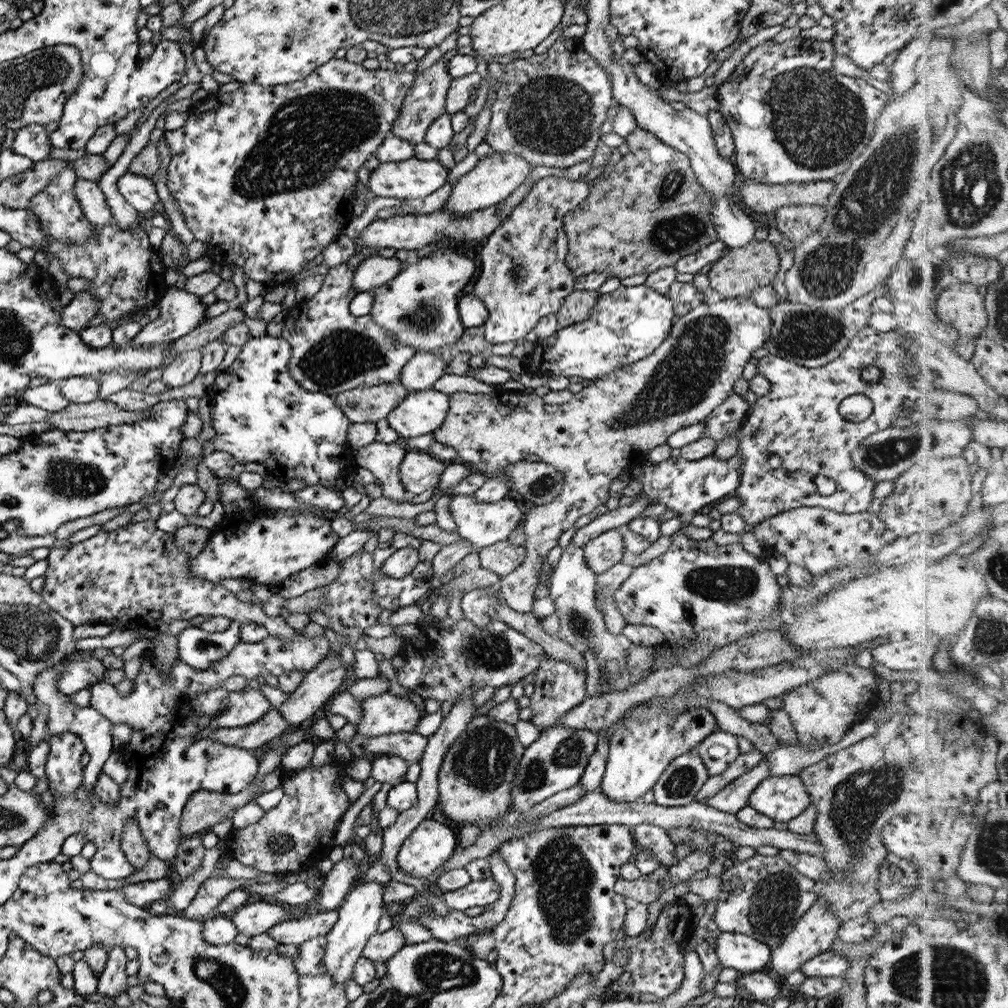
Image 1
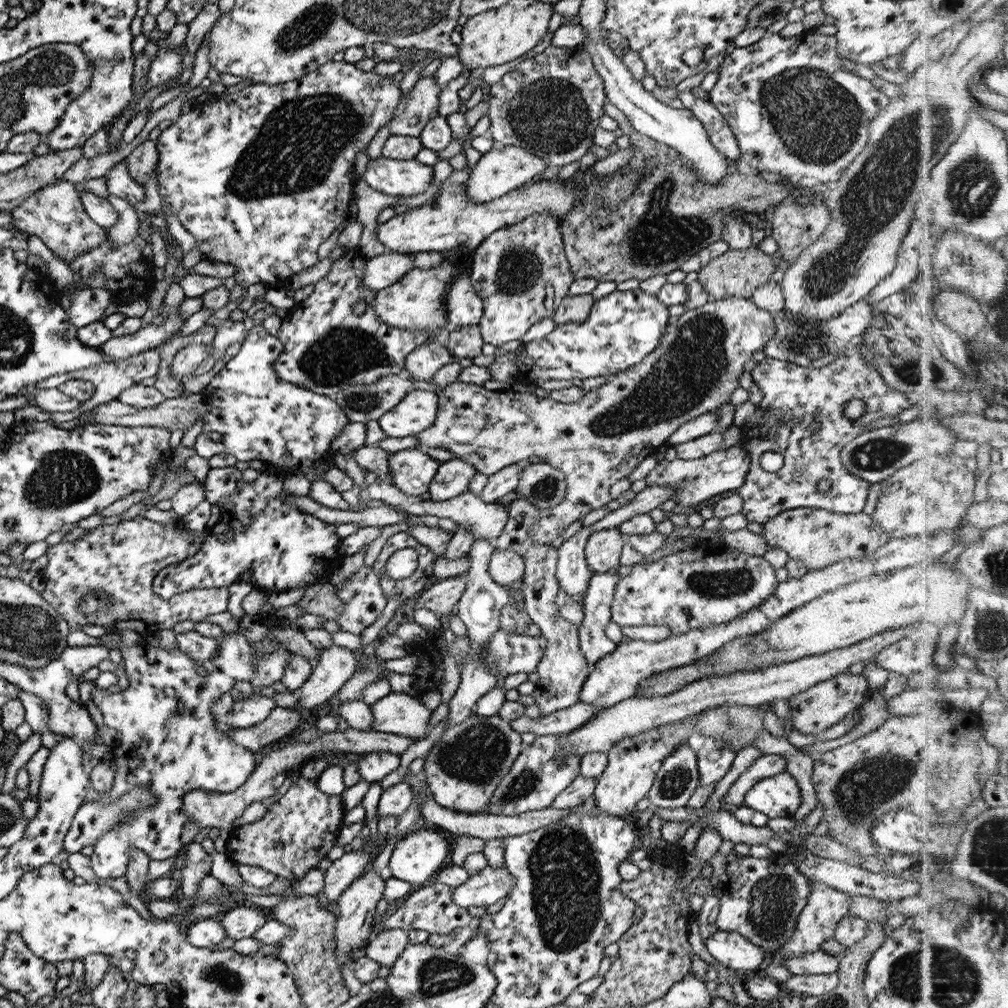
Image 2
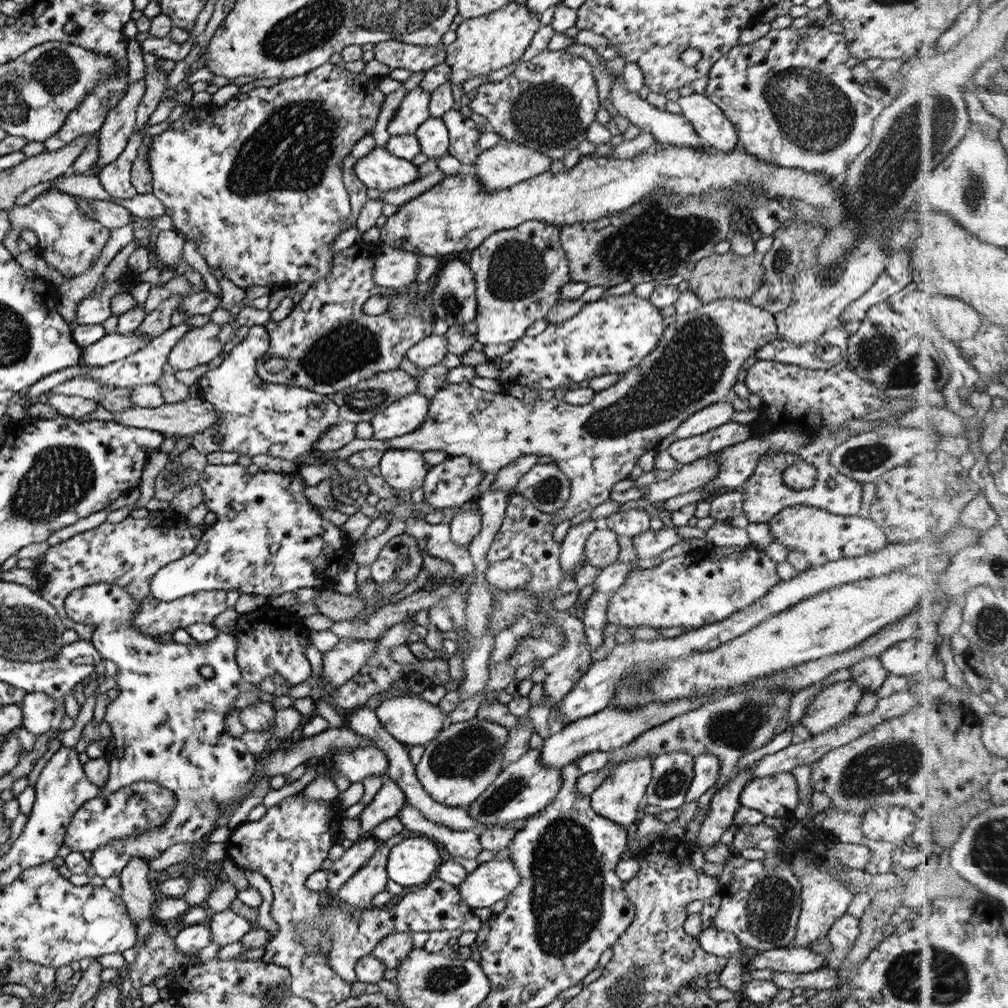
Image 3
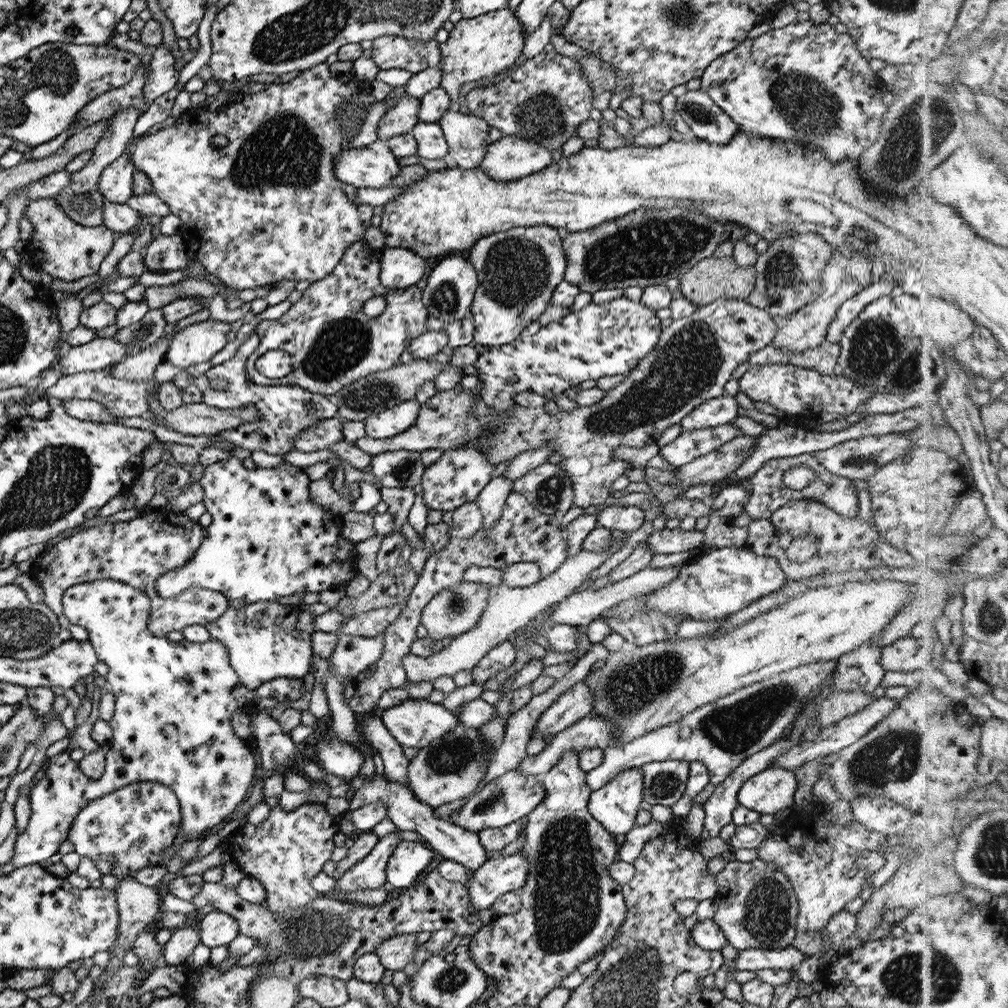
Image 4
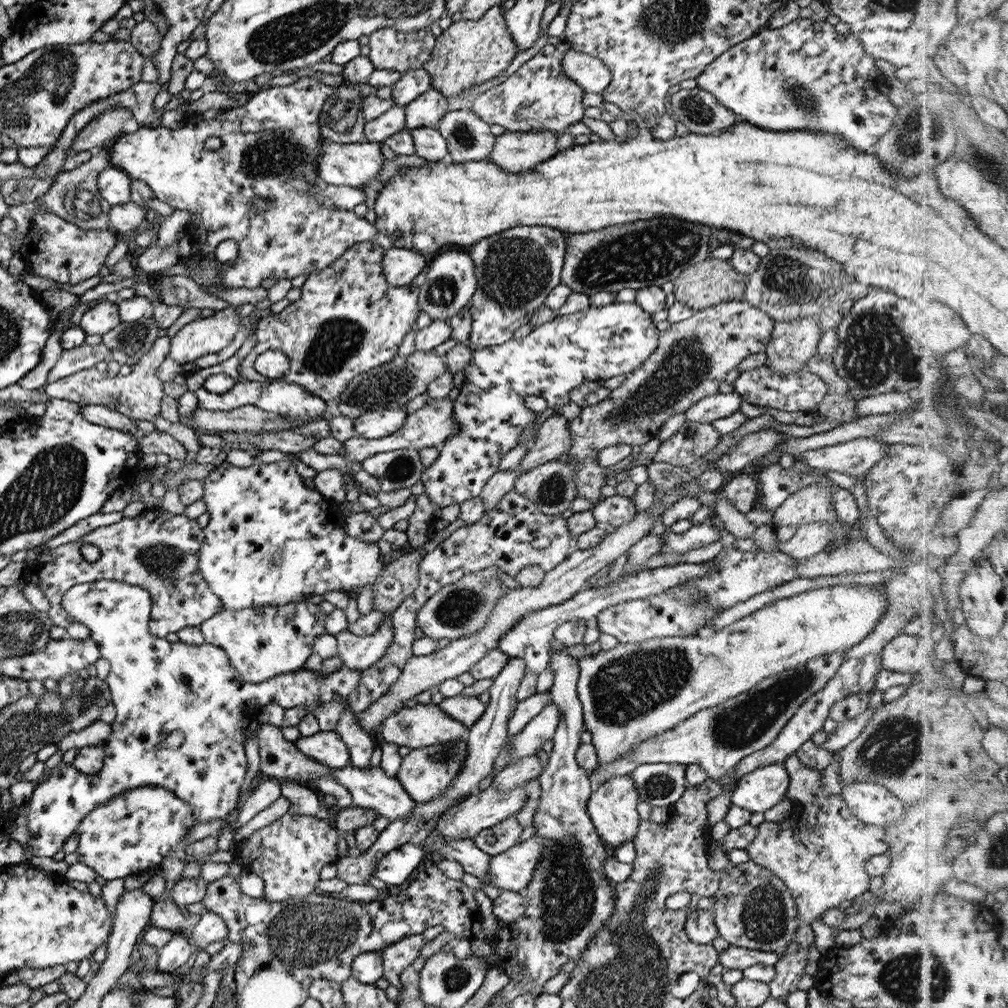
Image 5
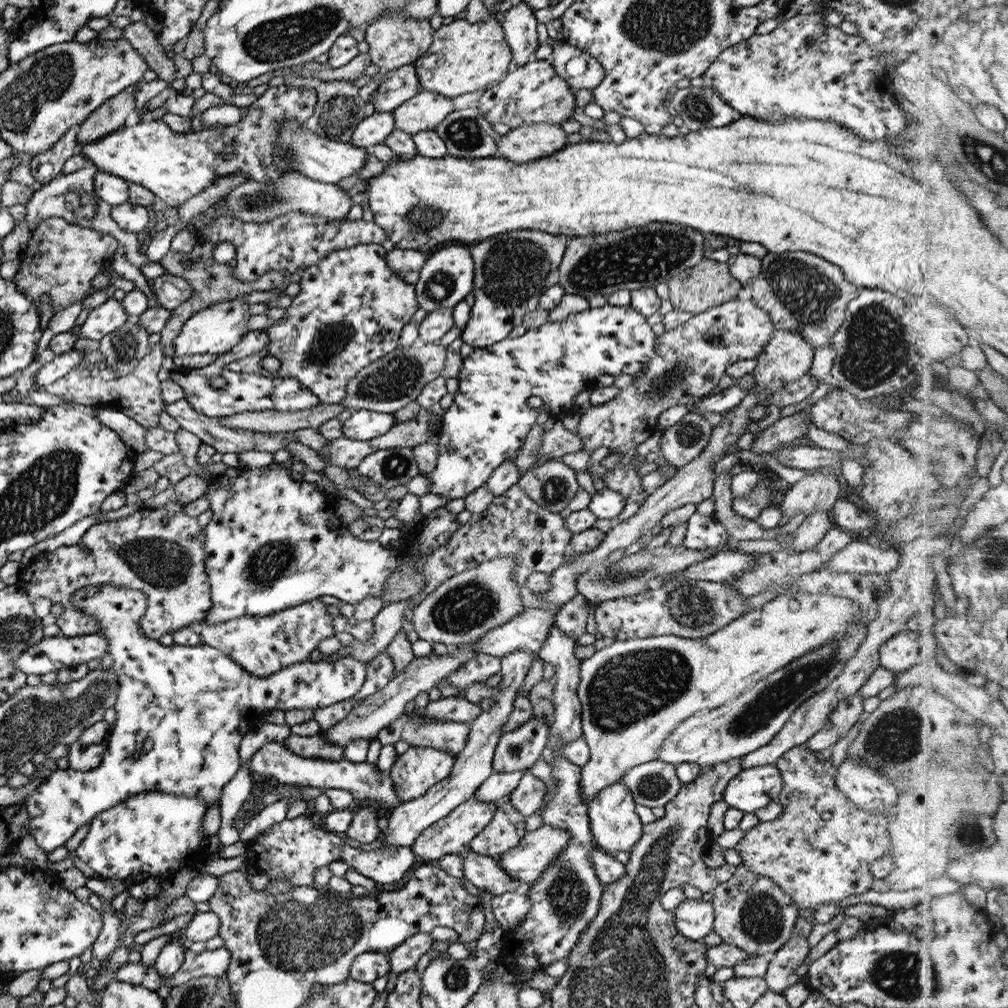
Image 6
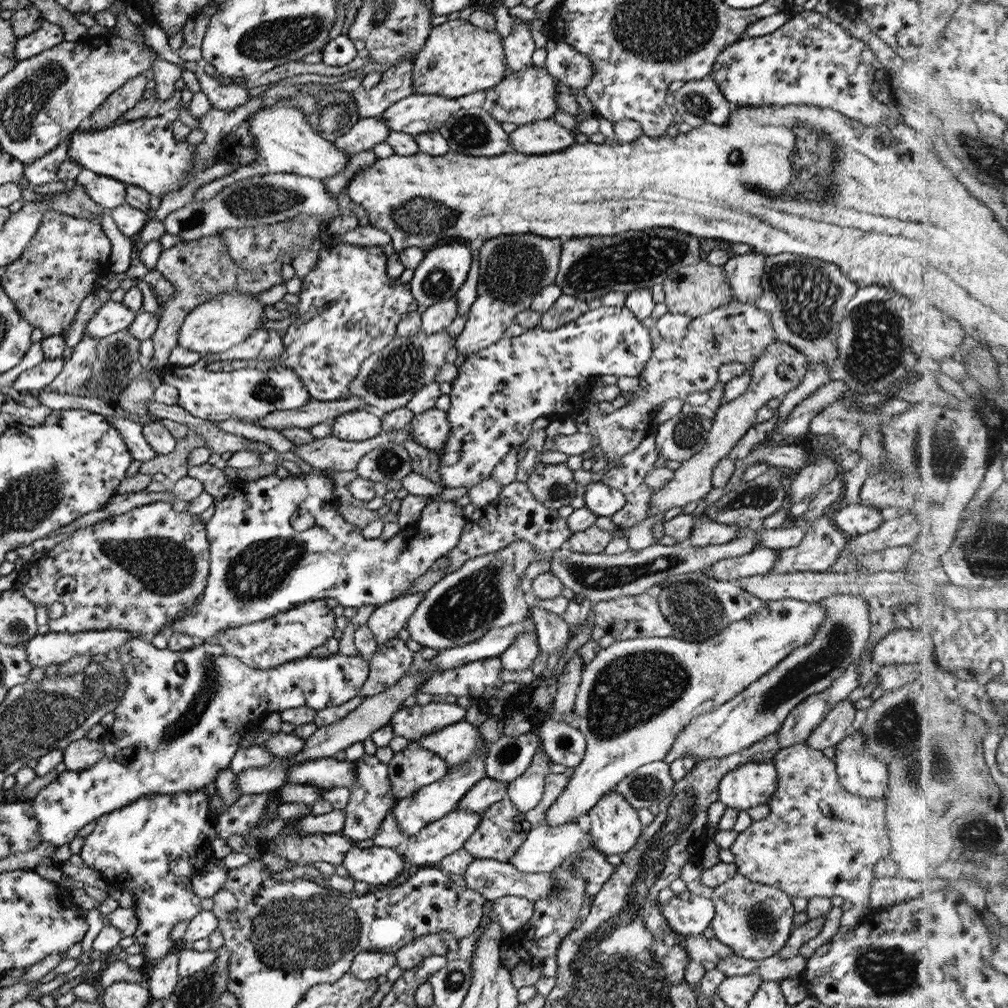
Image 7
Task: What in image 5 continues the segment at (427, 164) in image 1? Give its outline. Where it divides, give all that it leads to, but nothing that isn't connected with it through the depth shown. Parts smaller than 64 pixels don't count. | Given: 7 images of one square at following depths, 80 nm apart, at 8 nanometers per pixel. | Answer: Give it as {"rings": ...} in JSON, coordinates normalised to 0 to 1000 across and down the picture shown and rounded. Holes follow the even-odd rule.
{"rings":[[[323,141],[318,145],[313,161],[313,177],[330,185],[356,187],[377,170],[382,159],[376,149],[377,143],[332,143]]]}

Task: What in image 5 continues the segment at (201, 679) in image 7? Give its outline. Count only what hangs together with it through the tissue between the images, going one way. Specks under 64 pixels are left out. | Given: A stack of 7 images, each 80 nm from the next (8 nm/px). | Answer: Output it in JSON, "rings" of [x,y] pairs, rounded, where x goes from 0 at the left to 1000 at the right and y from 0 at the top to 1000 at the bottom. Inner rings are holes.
{"rings":[[[98,574],[88,578],[75,579],[72,580],[66,587],[63,588],[61,595],[61,602],[72,617],[76,619],[82,619],[86,625],[88,625],[88,632],[90,632],[97,641],[97,646],[100,653],[104,653],[108,658],[108,666],[106,671],[103,673],[107,684],[109,685],[109,696],[112,698],[114,703],[114,711],[109,717],[109,729],[107,734],[102,738],[103,741],[103,756],[100,764],[96,765],[94,768],[85,769],[81,766],[78,766],[70,761],[70,758],[63,758],[59,756],[55,762],[51,763],[49,768],[45,770],[38,778],[33,781],[31,790],[25,797],[26,801],[26,813],[27,813],[27,827],[29,827],[29,832],[27,832],[27,841],[29,845],[25,847],[27,850],[26,856],[29,851],[33,849],[53,849],[57,843],[61,843],[63,835],[66,833],[66,830],[69,829],[73,822],[76,821],[77,815],[87,807],[90,806],[93,802],[96,802],[98,798],[103,798],[105,794],[109,794],[116,788],[121,786],[128,785],[131,782],[136,782],[137,780],[156,780],[168,784],[171,786],[177,793],[182,794],[185,799],[188,800],[188,804],[191,805],[193,816],[203,815],[204,813],[209,813],[222,813],[225,811],[227,806],[232,802],[236,802],[241,794],[241,791],[236,790],[237,788],[237,778],[241,774],[241,769],[245,763],[245,754],[241,745],[241,735],[242,731],[240,730],[240,722],[237,721],[237,716],[239,712],[251,711],[255,708],[255,705],[258,701],[263,700],[263,698],[277,698],[281,703],[287,703],[291,701],[300,701],[306,700],[310,702],[313,700],[313,696],[330,696],[340,695],[343,690],[346,690],[347,687],[352,685],[354,678],[356,677],[357,666],[348,665],[342,660],[336,661],[332,666],[318,671],[316,666],[309,667],[303,663],[288,667],[281,668],[271,673],[261,675],[261,677],[256,677],[249,679],[243,677],[237,670],[236,667],[228,660],[225,650],[218,643],[211,641],[210,639],[205,639],[203,637],[191,640],[191,639],[182,639],[181,637],[166,637],[163,633],[156,633],[154,631],[148,630],[146,625],[146,612],[148,611],[149,605],[149,591],[145,585],[142,585],[138,582],[133,582],[128,579]],[[174,726],[174,730],[180,732],[178,740],[168,740],[166,738],[166,732]]]}

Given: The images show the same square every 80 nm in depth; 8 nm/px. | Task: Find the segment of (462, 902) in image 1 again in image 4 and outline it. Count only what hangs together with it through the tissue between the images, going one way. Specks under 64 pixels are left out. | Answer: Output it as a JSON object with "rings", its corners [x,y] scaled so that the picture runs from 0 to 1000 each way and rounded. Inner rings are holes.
{"rings":[[[517,844],[483,852],[468,864],[469,870],[460,877],[468,899],[473,903],[485,901],[496,887],[514,884],[523,869],[523,852]]]}

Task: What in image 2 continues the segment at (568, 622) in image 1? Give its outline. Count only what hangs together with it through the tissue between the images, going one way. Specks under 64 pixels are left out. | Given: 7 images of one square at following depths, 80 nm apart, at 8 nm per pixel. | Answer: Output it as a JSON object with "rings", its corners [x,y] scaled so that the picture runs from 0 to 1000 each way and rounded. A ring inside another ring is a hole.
{"rings":[[[577,522],[552,545],[551,573],[554,584],[562,589],[559,597],[574,597],[574,594],[579,594],[588,568],[579,554],[579,543],[585,531],[586,523]]]}

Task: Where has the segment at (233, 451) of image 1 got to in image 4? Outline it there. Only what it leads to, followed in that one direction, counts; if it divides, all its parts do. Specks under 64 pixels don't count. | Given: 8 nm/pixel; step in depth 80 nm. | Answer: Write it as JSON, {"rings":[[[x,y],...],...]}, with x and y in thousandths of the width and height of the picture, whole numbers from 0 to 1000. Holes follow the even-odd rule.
{"rings":[[[252,327],[242,336],[237,342],[233,352],[226,357],[223,357],[219,361],[209,362],[209,364],[201,369],[201,371],[193,374],[190,381],[198,389],[198,399],[216,406],[236,406],[243,402],[251,402],[256,409],[256,415],[252,415],[250,419],[244,419],[238,421],[230,427],[222,427],[222,429],[216,429],[221,431],[221,436],[232,440],[232,445],[246,445],[248,448],[252,445],[259,445],[259,448],[265,450],[281,450],[290,446],[290,437],[292,433],[303,424],[313,421],[314,418],[319,418],[332,413],[334,402],[331,396],[321,394],[320,392],[311,391],[303,386],[297,385],[291,382],[269,382],[267,380],[249,379],[242,370],[242,363],[245,354],[255,345],[257,341],[257,334],[252,330]],[[210,375],[223,376],[225,378],[225,384],[218,387],[212,387],[207,384],[207,378]]]}

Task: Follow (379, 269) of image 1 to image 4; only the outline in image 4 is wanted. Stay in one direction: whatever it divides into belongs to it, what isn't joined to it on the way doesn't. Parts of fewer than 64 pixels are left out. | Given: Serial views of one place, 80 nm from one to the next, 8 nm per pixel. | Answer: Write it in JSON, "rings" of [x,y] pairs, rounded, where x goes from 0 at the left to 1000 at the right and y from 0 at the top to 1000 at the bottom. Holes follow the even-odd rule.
{"rings":[[[405,246],[378,247],[376,282],[385,287],[411,284],[424,273],[423,257]]]}

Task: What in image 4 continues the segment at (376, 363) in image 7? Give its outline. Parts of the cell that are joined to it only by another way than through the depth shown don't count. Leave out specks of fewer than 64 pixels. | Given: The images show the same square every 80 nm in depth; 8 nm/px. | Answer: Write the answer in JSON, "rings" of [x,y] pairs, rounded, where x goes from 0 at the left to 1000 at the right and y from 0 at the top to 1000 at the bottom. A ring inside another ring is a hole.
{"rings":[[[408,356],[404,360],[396,360],[396,357],[381,368],[374,368],[364,373],[351,377],[345,381],[331,395],[334,402],[333,412],[338,417],[359,418],[364,412],[370,412],[383,405],[388,405],[401,397],[408,397],[413,392],[415,385],[424,377],[431,375],[439,364],[431,357]]]}

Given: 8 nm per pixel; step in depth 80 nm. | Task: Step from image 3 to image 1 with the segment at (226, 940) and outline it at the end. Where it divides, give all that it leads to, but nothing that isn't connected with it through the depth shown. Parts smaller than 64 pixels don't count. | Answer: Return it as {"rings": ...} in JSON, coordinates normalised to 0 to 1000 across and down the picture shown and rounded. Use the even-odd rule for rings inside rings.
{"rings":[[[257,893],[244,895],[226,908],[234,924],[241,929],[262,926],[271,918],[289,912],[288,899]]]}

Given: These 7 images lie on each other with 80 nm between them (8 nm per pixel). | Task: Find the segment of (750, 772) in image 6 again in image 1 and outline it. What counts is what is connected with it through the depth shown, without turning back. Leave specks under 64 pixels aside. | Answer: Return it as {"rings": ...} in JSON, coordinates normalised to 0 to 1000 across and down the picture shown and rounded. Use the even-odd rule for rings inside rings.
{"rings":[[[763,770],[743,787],[741,799],[767,815],[781,815],[801,802],[804,796],[794,770]]]}

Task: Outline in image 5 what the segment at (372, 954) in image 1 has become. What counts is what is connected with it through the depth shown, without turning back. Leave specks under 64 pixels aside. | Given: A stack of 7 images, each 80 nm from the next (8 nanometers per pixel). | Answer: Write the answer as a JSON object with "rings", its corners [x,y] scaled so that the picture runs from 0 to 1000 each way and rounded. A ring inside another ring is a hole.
{"rings":[[[418,926],[409,927],[375,944],[378,948],[379,970],[386,977],[397,979],[396,967],[416,949],[416,943],[422,934]]]}

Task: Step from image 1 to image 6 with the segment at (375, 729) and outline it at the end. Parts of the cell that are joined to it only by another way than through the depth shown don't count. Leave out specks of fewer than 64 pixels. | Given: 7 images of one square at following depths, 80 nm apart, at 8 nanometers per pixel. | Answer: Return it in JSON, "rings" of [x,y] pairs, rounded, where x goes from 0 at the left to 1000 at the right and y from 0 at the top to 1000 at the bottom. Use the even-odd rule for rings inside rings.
{"rings":[[[400,706],[371,732],[378,739],[390,739],[395,734],[401,734],[407,741],[431,742],[453,750],[463,734],[465,723],[464,717],[427,714],[417,708]]]}

